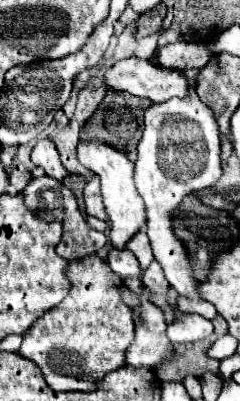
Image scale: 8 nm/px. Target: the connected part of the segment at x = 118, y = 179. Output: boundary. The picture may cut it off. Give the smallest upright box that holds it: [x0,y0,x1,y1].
[76,139,146,249]

